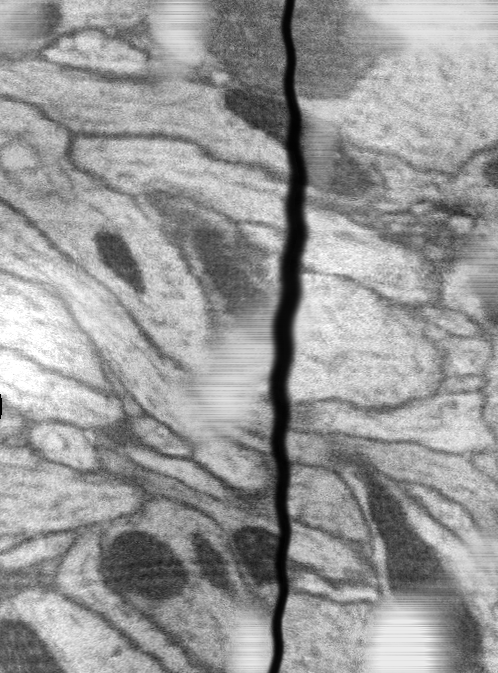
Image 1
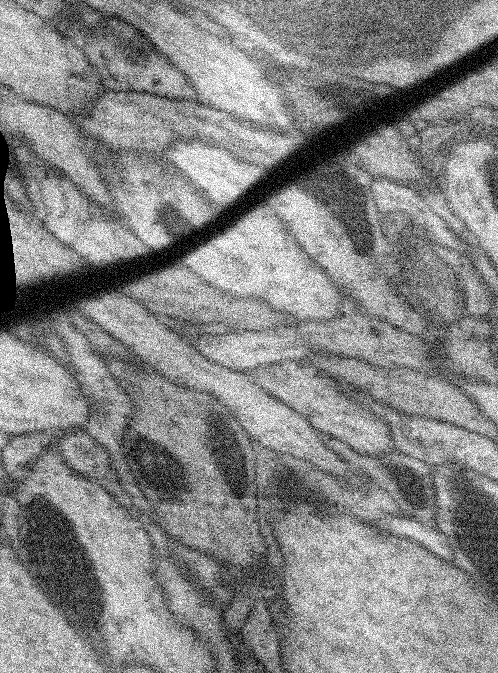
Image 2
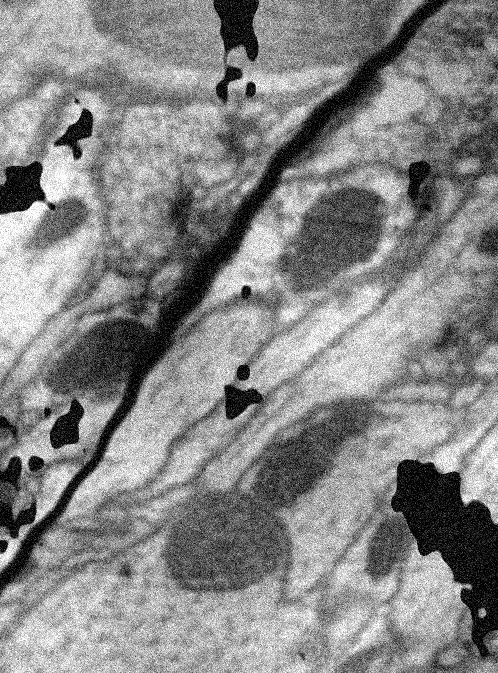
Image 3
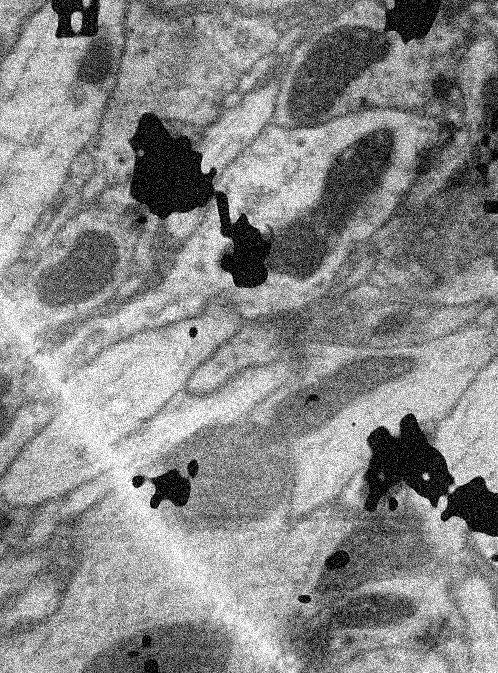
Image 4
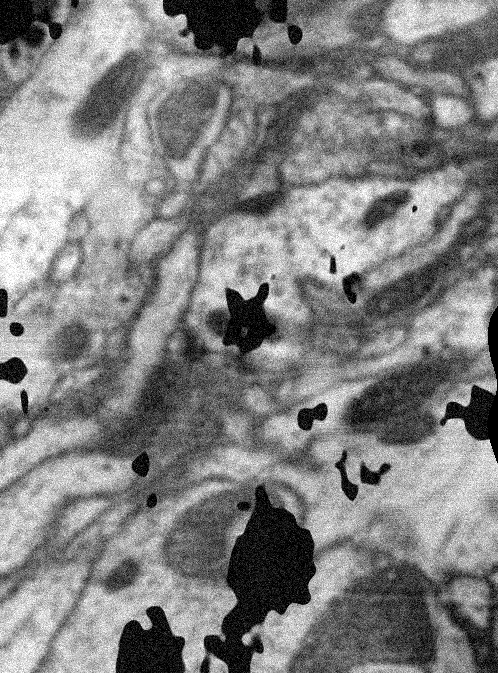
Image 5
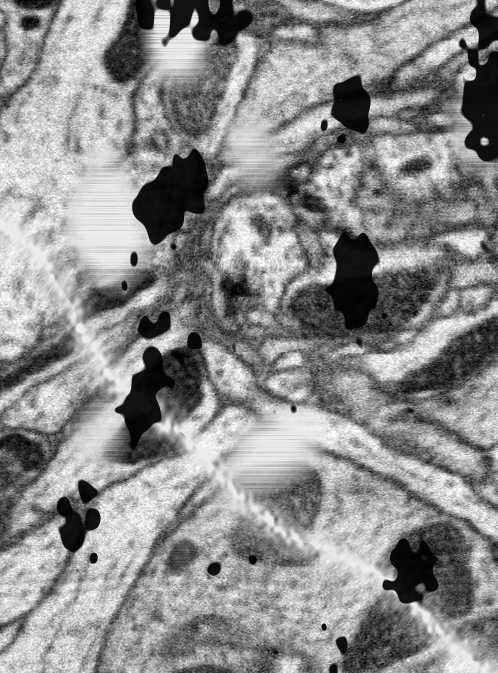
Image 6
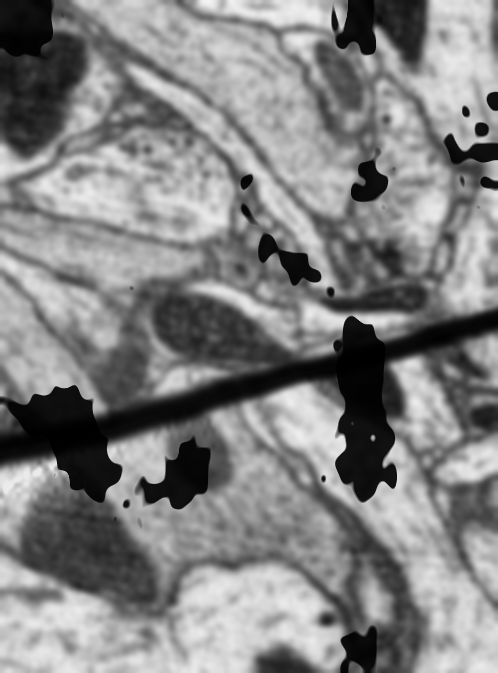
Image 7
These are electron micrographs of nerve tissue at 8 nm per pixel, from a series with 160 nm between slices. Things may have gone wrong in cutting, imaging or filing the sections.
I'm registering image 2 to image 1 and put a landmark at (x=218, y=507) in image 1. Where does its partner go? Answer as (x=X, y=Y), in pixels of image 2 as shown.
(x=254, y=428)

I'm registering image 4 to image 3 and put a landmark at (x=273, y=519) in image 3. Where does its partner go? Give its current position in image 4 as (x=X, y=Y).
(x=263, y=468)

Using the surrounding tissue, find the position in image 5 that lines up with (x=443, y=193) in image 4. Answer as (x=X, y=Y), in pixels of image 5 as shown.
(x=435, y=265)

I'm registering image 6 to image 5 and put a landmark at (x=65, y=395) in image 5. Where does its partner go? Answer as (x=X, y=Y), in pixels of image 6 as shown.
(x=108, y=402)

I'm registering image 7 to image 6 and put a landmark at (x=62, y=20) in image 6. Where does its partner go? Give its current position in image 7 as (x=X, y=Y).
(x=488, y=36)

